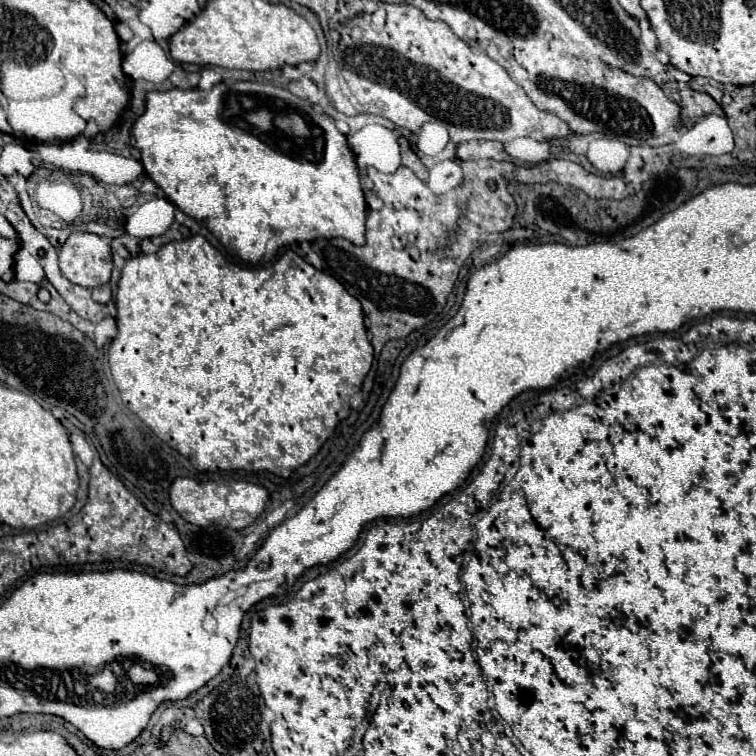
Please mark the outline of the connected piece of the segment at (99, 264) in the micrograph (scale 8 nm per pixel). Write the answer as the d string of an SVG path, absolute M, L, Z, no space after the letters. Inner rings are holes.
M73 233L59 249L63 275L81 287L99 287L111 279L111 245L93 233Z

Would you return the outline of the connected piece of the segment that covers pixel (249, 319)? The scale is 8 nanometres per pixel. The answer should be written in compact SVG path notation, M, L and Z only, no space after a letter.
M193 235L183 241L171 241L155 255L137 255L127 261L119 277L115 299L117 311L117 337L109 345L109 365L113 379L121 391L121 401L137 413L157 437L173 443L175 450L189 459L193 467L202 472L244 470L271 471L289 477L295 469L305 465L333 435L341 409L355 389L363 385L365 375L373 365L373 345L367 337L363 309L357 297L349 295L345 287L331 275L315 269L291 249L278 258L277 263L263 269L249 269L229 263L203 235Z

